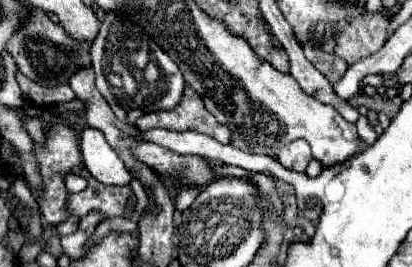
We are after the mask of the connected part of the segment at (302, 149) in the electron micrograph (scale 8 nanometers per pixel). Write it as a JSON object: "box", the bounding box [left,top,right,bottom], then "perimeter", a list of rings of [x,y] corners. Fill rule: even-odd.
{"box":[280,140,312,172],"perimeter":[[[294,140],[280,150],[280,164],[284,164],[284,168],[288,170],[304,172],[310,160],[312,160],[312,154],[306,140]]]}

